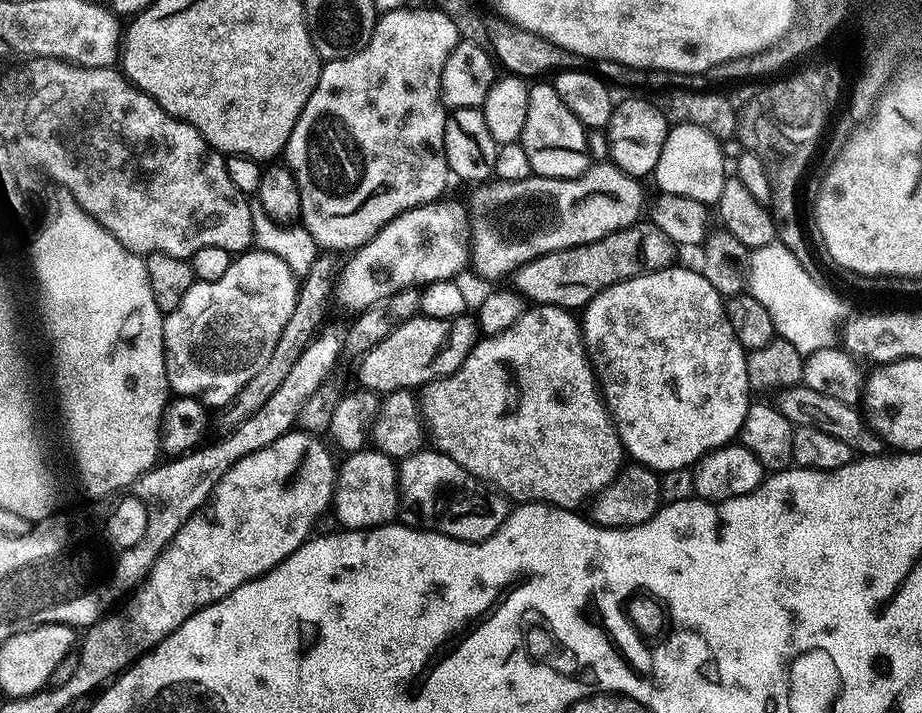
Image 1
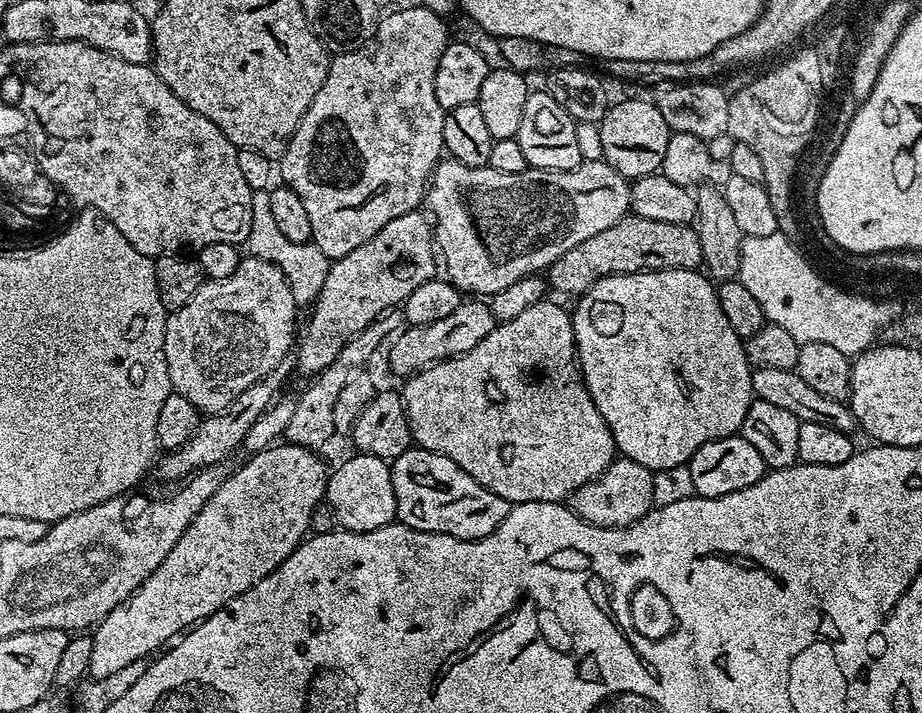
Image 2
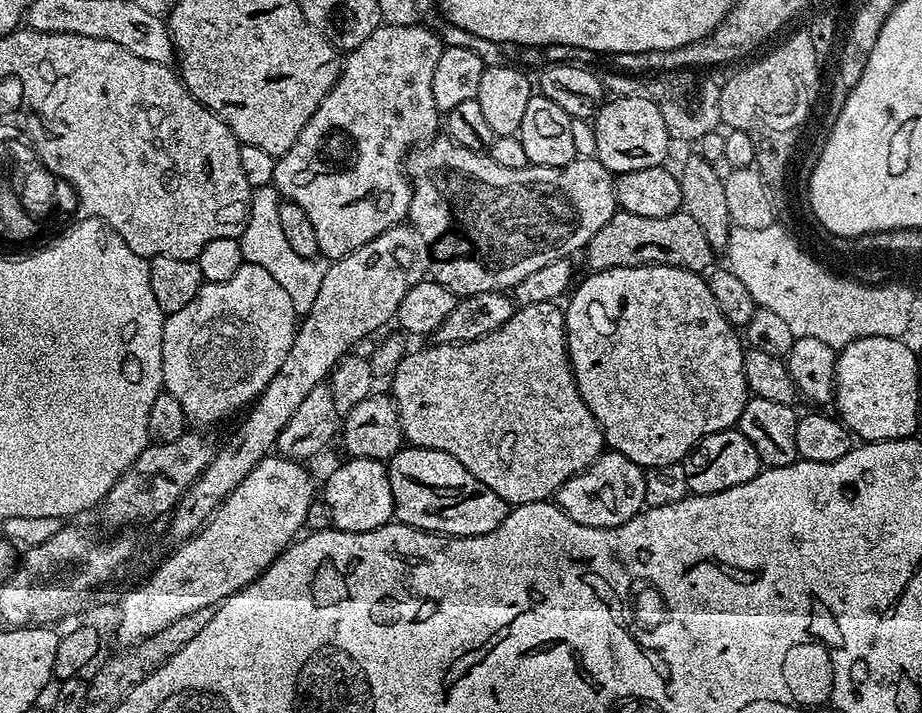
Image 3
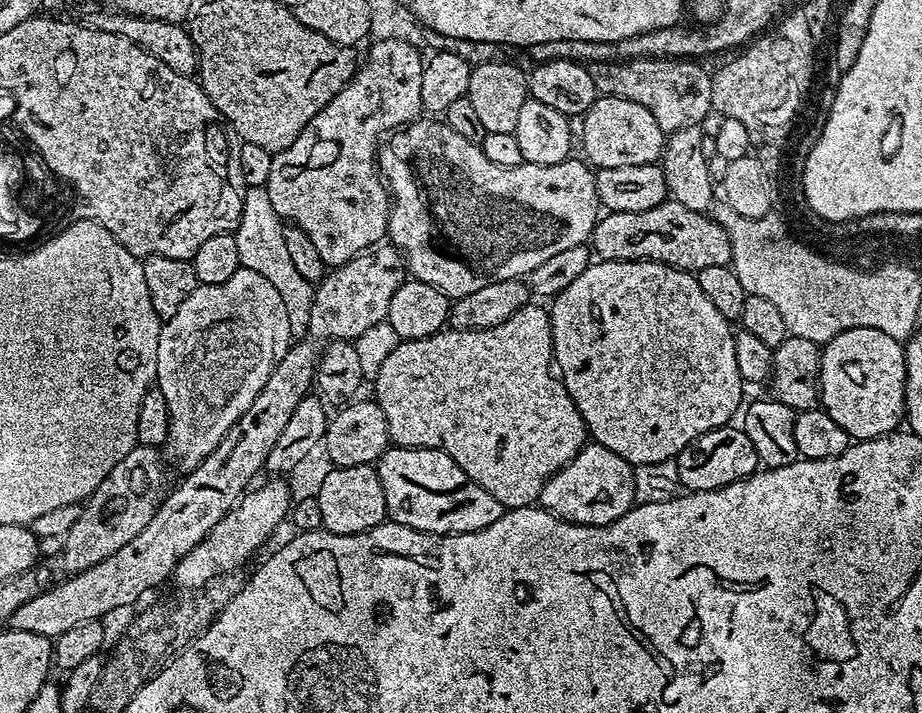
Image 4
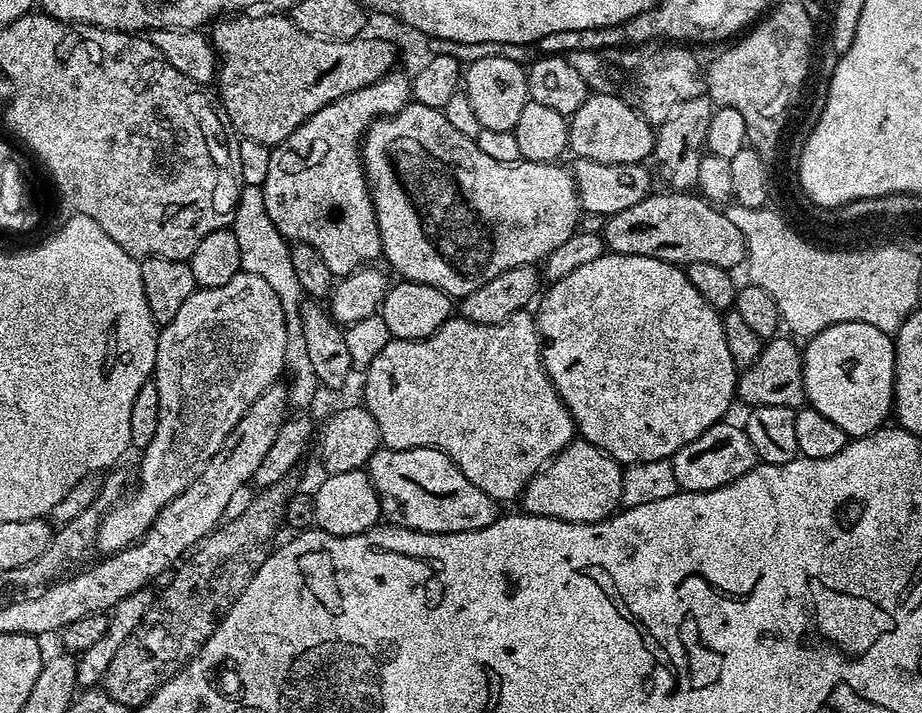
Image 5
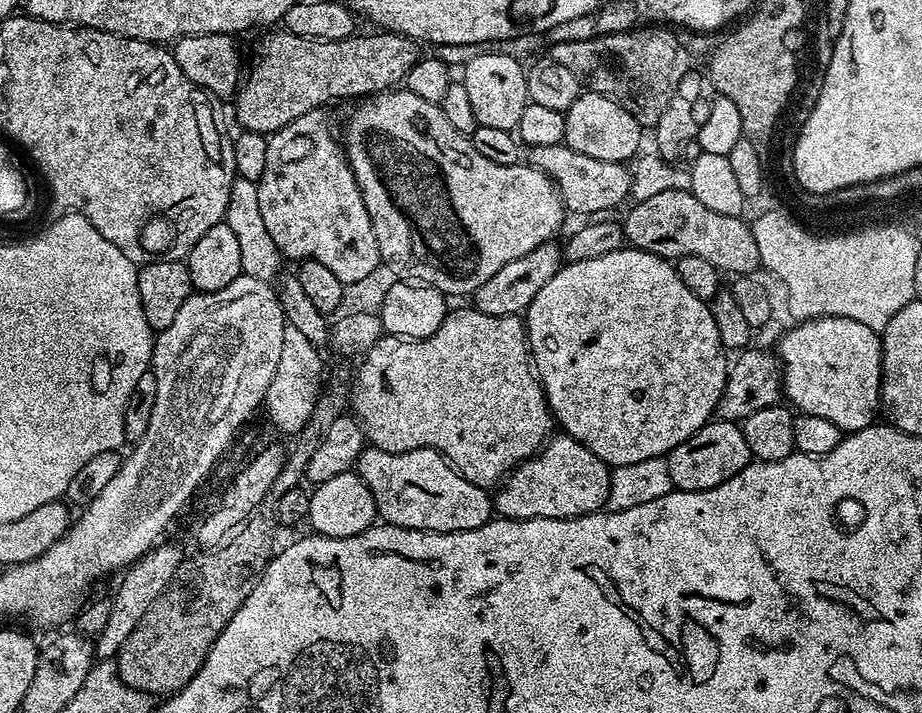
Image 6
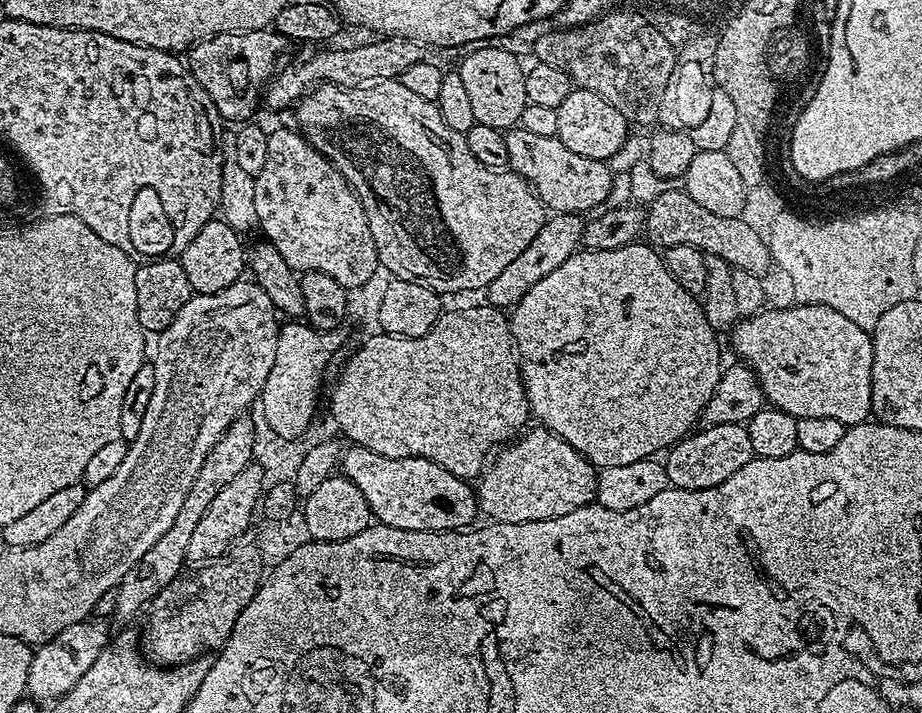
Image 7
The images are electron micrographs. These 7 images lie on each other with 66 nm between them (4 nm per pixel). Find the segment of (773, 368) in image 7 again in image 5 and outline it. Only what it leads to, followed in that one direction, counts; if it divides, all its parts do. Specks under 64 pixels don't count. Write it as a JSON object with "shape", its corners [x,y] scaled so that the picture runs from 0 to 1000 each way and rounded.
{"shape":[[[909,452],[886,471],[880,473],[871,484],[872,502],[872,554],[875,565],[887,581],[896,581],[900,592],[913,597],[921,614],[938,612],[960,599],[959,589],[969,582],[970,525],[972,523],[972,484],[964,467],[944,457],[944,452]]]}

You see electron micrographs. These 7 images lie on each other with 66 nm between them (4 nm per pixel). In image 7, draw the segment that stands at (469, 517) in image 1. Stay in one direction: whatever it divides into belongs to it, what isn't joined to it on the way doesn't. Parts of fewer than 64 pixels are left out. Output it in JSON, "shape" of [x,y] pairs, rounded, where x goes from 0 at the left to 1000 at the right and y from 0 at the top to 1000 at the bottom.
{"shape":[[[382,623],[372,630],[368,661],[401,704],[411,734],[432,743],[450,746],[492,746],[517,734],[516,686],[511,677],[466,648],[462,642],[414,642],[397,626]]]}

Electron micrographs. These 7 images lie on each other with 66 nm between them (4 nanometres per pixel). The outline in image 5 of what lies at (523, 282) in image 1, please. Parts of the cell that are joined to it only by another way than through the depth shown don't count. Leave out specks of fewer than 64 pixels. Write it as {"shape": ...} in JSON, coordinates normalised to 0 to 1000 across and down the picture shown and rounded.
{"shape":[[[708,268],[692,289],[658,304],[653,330],[661,355],[669,359],[714,362],[725,370],[745,373],[753,367],[771,367],[791,379],[806,372],[811,362],[805,323],[787,306],[775,285],[749,268]]]}

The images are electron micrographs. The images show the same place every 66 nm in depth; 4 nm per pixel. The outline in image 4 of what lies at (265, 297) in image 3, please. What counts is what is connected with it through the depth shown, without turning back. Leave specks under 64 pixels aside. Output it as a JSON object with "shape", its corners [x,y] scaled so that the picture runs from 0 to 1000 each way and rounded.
{"shape":[[[259,376],[254,390],[245,396],[213,403],[206,418],[193,429],[193,440],[174,456],[168,543],[176,547],[180,575],[184,575],[184,603],[176,624],[177,644],[181,649],[183,645],[195,665],[211,659],[245,614],[258,586],[271,574],[284,541],[289,541],[289,530],[297,525],[297,513],[306,508],[318,481],[310,424],[306,424],[306,412],[302,412],[284,384]]]}

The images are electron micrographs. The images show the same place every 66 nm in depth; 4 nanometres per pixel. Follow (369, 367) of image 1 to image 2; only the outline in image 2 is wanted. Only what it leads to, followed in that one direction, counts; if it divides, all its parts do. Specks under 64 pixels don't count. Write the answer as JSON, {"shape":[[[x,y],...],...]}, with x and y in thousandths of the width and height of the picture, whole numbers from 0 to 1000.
{"shape":[[[521,418],[504,419],[497,429],[497,435],[492,435],[492,440],[487,440],[485,446],[475,446],[475,452],[465,454],[439,459],[424,478],[426,482],[421,494],[421,511],[434,530],[441,530],[448,522],[457,522],[476,505],[486,505],[489,499],[505,496],[505,491],[514,491],[514,485],[518,485],[523,474],[527,474],[537,463],[539,453],[533,425]]]}

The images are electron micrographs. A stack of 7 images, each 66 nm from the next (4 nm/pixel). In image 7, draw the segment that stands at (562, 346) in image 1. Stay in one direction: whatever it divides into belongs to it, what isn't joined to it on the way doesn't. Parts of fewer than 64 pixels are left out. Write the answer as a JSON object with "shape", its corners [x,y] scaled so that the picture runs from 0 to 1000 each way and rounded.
{"shape":[[[522,424],[517,432],[495,432],[491,438],[478,436],[473,454],[465,466],[453,474],[420,468],[400,474],[400,478],[375,508],[374,518],[371,519],[364,539],[359,540],[358,550],[360,550],[358,583],[364,590],[366,602],[369,606],[373,604],[374,619],[377,616],[382,623],[397,626],[397,631],[406,631],[406,637],[414,637],[414,642],[449,642],[450,640],[462,642],[488,659],[488,665],[509,676],[515,675],[524,663],[527,647],[539,633],[540,626],[561,616],[575,595],[573,553],[568,546],[568,533],[564,527],[564,508],[560,496],[560,478],[555,474],[552,445],[543,433],[536,432],[528,424]]]}

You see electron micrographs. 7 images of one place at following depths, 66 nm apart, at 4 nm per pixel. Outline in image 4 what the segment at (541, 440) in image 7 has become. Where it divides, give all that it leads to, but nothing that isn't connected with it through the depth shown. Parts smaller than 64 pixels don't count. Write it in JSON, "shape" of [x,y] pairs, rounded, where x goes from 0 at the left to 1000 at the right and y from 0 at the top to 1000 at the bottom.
{"shape":[[[645,620],[634,621],[633,630],[625,638],[613,656],[607,656],[588,682],[584,703],[585,711],[619,735],[634,735],[636,738],[657,738],[670,727],[675,727],[690,707],[688,693],[688,655],[679,648],[679,642],[670,642],[666,631],[657,631],[657,626]]]}

